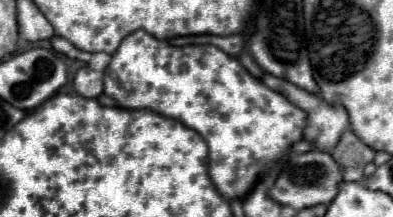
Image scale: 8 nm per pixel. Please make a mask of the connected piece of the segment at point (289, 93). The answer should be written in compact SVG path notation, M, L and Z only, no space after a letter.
M267 72L263 74L261 82L267 84L271 90L285 94L289 102L307 112L309 122L305 126L305 140L313 142L317 150L331 150L339 142L341 134L349 128L347 110L341 104L329 104L321 96Z

